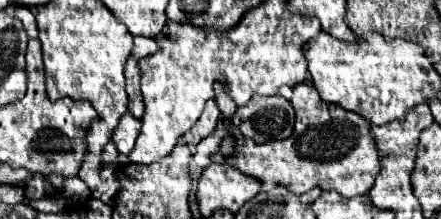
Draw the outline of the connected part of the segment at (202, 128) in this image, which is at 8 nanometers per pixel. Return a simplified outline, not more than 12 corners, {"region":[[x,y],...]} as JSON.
{"region":[[217,103],[205,105],[201,121],[181,143],[197,145],[211,135],[219,123],[221,111]]}

